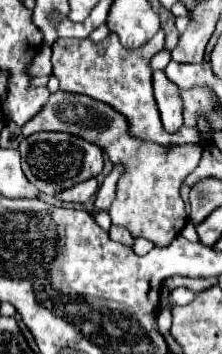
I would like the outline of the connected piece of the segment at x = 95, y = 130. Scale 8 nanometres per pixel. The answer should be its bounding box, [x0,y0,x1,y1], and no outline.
[23,91,203,245]

